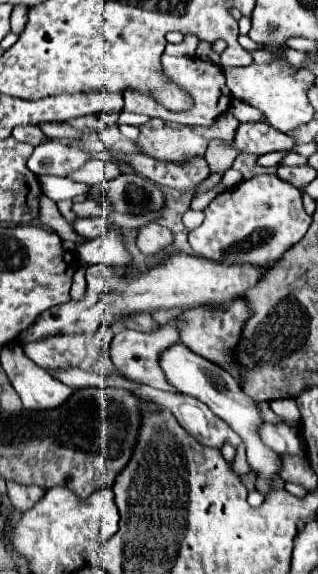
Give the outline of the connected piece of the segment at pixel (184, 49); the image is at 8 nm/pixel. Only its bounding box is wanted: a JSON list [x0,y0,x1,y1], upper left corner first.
[166,35,198,57]

